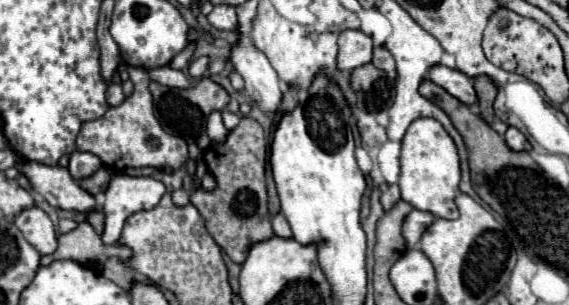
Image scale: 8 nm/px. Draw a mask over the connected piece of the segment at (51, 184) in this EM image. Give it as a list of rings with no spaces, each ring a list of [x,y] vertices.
[[[21,160],[17,168],[31,180],[33,190],[39,192],[53,208],[85,212],[85,214],[97,210],[95,198],[71,178],[67,168],[45,166],[25,160]]]

